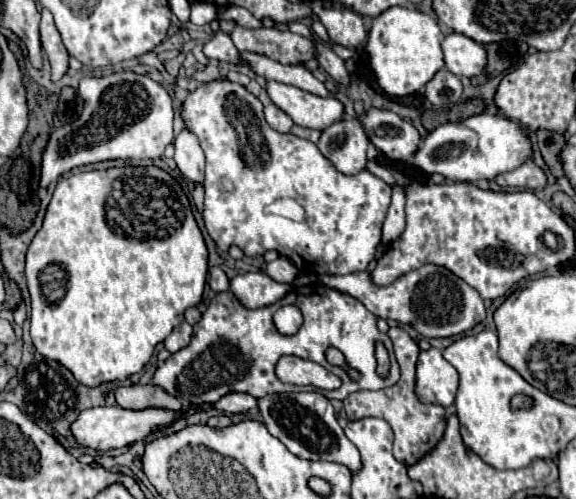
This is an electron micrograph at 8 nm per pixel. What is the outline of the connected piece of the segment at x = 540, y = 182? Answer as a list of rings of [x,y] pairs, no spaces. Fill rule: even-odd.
[[[529,158],[527,162],[523,162],[513,172],[505,172],[505,174],[495,176],[493,182],[501,188],[511,186],[511,188],[525,188],[525,190],[543,190],[547,186],[547,176],[535,164],[535,160]]]

